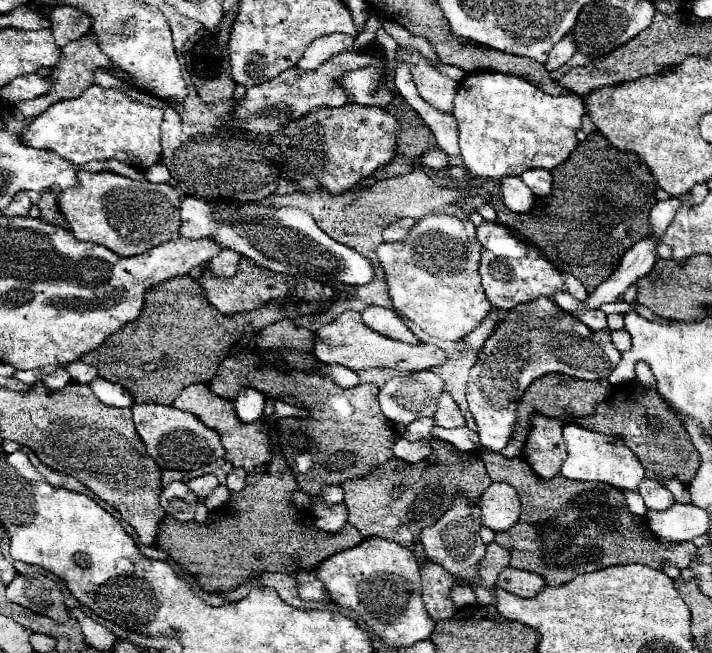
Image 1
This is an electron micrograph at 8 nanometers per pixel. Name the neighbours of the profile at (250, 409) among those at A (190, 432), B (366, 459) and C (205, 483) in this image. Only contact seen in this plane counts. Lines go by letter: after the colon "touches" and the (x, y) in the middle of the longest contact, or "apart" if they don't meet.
A: apart
B: touches (251, 387)
C: apart

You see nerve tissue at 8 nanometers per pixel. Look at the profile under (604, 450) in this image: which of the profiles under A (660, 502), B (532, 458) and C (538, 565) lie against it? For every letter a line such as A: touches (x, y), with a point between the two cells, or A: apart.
A: touches (640, 483)
B: touches (565, 447)
C: touches (591, 480)

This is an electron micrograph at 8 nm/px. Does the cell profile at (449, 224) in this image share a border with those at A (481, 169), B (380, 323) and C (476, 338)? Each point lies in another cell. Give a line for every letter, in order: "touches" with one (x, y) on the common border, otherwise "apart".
A: apart
B: touches (397, 312)
C: touches (479, 324)

